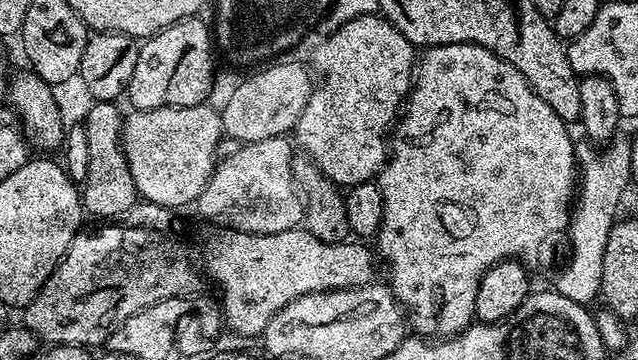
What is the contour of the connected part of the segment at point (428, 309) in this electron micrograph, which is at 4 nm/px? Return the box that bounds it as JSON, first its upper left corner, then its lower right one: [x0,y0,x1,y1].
[376,42,576,340]

